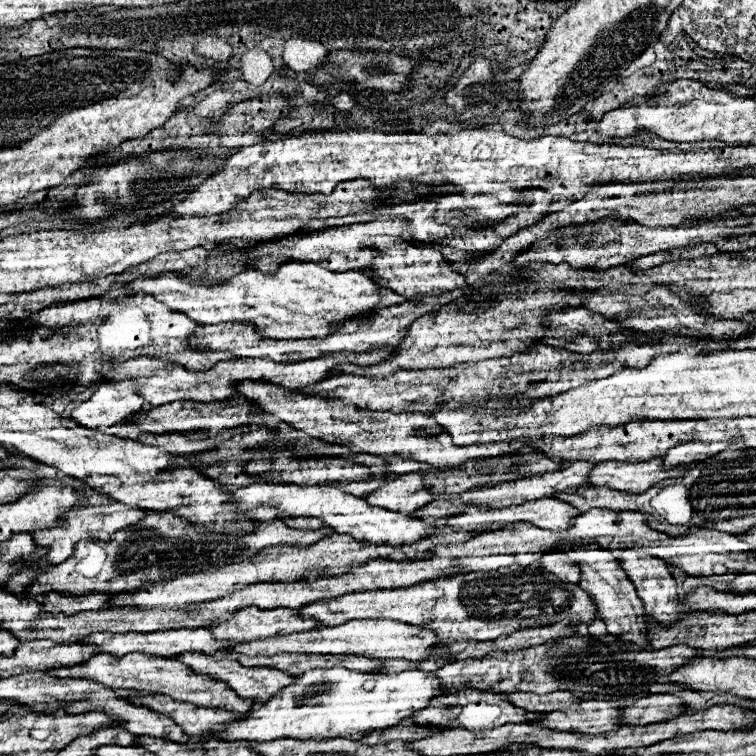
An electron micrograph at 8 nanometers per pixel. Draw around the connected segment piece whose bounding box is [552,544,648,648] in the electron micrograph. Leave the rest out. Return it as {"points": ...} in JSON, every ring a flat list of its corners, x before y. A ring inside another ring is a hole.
{"points":[[556,544,552,550,570,550,566,553,569,560,580,564,580,568,582,568,580,586,588,594,592,594,592,598,596,600,598,616,608,626,608,632,612,636,620,638,626,644,636,644,638,648,648,648,648,636,644,636,644,630,648,630,648,620,646,620,644,606,642,606,642,602,636,594,636,588,634,588,632,580,626,576,619,560,611,552,621,550,603,549,598,544,586,544,586,546,568,544,568,548,564,548,564,544]]}

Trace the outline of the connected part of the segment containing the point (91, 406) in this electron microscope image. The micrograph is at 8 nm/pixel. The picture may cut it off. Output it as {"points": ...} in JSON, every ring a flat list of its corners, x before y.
{"points":[[102,384,90,400,72,412,72,418,92,430,106,430,142,408,146,408,146,400,136,388,128,384]]}

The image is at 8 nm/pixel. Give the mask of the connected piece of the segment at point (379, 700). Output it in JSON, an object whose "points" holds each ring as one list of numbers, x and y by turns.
{"points":[[346,668,332,670,312,670,298,676,294,684,282,688,272,700,256,706,244,720,236,720,236,724,228,728,220,728,220,732,212,732,212,736,220,736,222,740,254,740,254,742,270,742,280,738,296,738,296,740,330,740,330,738,350,738,360,740,372,730,386,730,398,726,402,720,410,718,414,712,420,712,430,704,432,698,444,694,442,680,436,672,422,670,406,670,400,674,360,674,350,672]]}

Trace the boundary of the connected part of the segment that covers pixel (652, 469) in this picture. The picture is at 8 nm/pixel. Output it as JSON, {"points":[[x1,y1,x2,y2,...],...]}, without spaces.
{"points":[[662,460,648,462,600,462,588,474,590,486,606,486,612,490,622,490,630,494,646,492,650,486,674,478,686,468,664,470]]}

